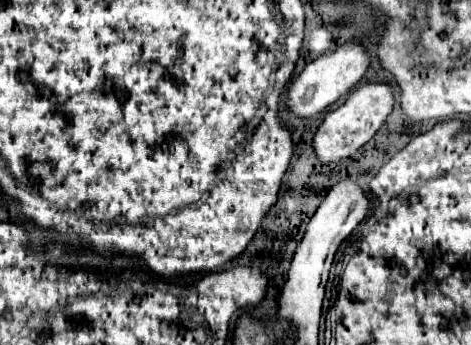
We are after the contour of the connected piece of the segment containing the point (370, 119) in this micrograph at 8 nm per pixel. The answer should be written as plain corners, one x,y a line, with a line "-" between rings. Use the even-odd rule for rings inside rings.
365,84
359,90
355,90
343,106
329,112
323,120
323,124
313,134
313,150
317,154
317,160
321,164
333,164
339,160
345,160
353,156
363,144
367,144
375,132
381,128
383,120
393,110
393,92
387,84

